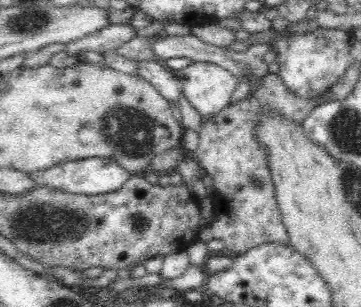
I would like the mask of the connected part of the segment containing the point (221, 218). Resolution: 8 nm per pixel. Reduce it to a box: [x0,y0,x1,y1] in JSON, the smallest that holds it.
[193,74,317,255]

